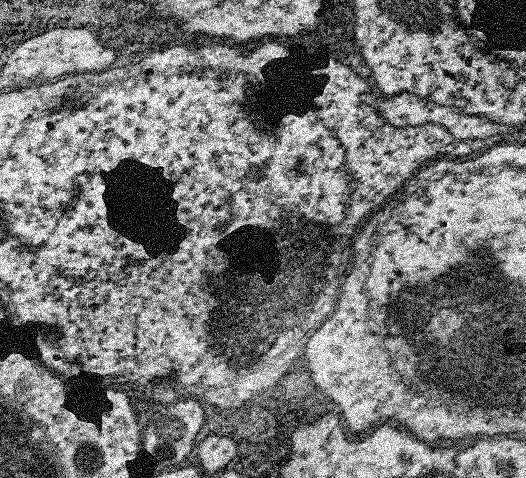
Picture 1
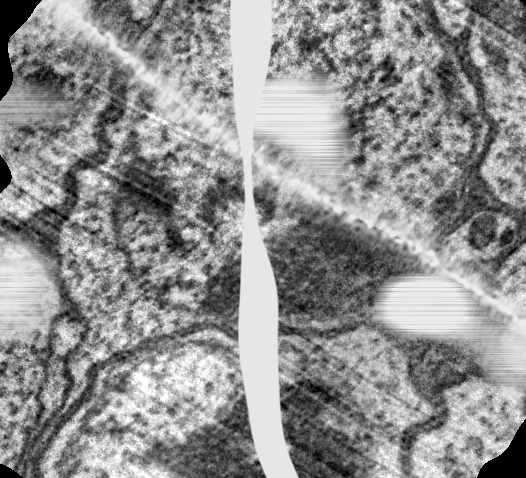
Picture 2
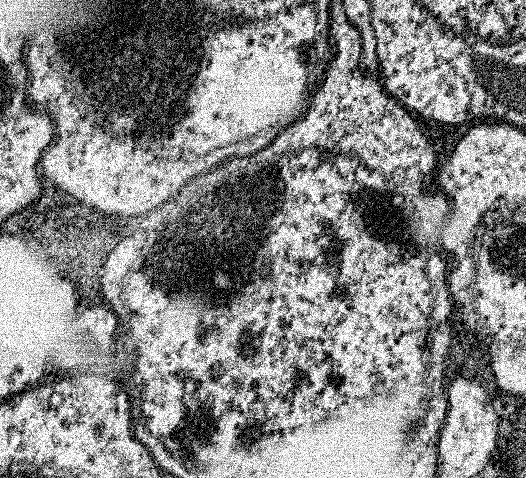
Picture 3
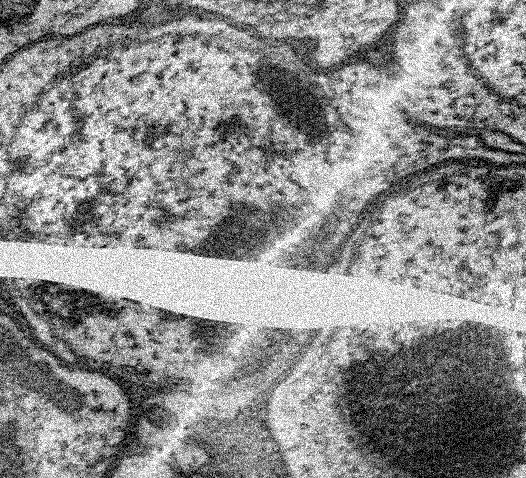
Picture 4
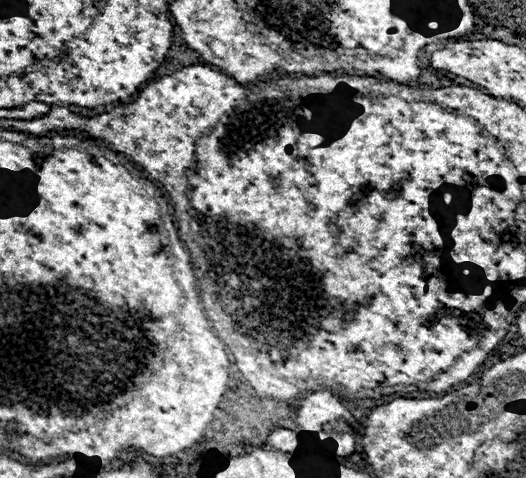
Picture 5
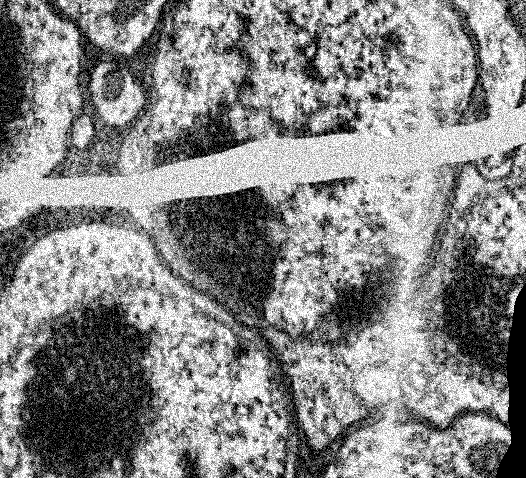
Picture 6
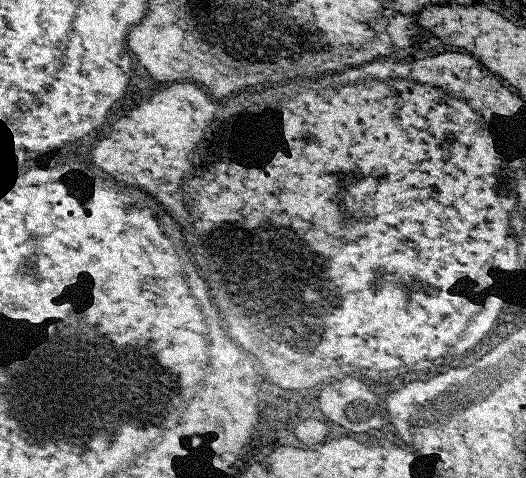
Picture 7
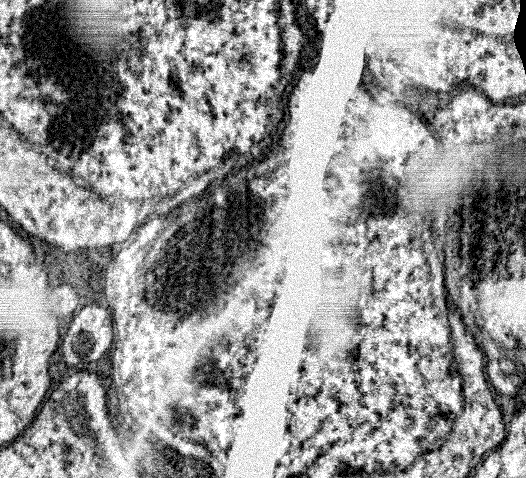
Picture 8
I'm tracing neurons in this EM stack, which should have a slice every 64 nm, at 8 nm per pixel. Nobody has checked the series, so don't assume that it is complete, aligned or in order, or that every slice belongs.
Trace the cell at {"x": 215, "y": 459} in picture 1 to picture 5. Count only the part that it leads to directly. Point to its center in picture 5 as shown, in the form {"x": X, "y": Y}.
{"x": 284, "y": 440}

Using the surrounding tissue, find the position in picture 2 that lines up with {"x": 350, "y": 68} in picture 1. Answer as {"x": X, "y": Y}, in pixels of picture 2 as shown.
{"x": 57, "y": 253}

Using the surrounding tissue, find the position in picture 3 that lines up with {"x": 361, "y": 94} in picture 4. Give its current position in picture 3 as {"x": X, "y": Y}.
{"x": 397, "y": 152}

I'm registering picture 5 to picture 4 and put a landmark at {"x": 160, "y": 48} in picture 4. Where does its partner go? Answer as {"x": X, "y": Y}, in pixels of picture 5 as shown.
{"x": 401, "y": 107}

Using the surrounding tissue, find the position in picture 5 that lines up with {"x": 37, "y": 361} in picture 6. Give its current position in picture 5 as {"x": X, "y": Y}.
{"x": 75, "y": 411}

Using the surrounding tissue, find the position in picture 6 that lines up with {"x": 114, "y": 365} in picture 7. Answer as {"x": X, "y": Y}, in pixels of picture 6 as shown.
{"x": 114, "y": 369}

